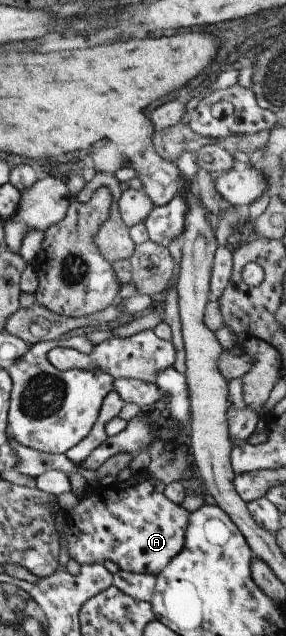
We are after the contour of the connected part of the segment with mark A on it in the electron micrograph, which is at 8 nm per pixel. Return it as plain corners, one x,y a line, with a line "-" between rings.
144,472
112,485
93,484
73,509
63,509
70,557
81,565
110,559
121,570
158,576
183,549
189,519
189,511
165,497
165,487

